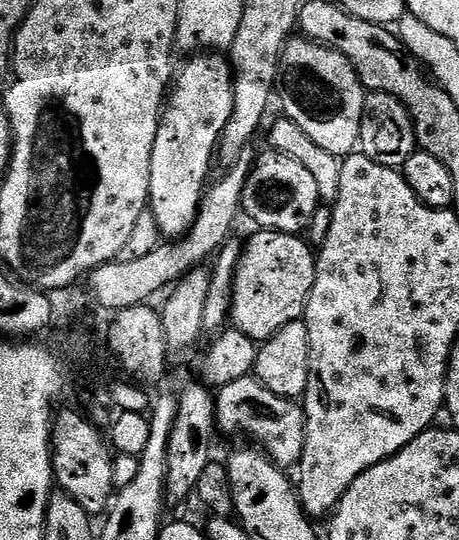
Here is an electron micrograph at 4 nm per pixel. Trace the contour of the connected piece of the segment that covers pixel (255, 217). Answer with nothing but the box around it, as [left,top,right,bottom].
[241,148,320,235]

